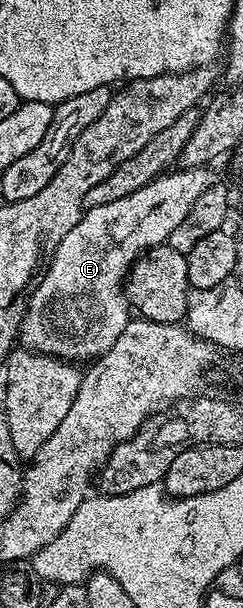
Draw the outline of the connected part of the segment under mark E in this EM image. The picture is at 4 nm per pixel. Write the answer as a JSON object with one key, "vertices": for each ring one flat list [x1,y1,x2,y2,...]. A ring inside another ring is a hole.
{"vertices":[[211,166,172,169,126,197,89,206,78,225,62,237,62,245,31,288,19,342,27,350,69,361,95,361,106,354,122,337,130,318,124,293,128,268,151,247,167,244,170,233,190,213,194,201,217,183,218,175,212,170]]}

